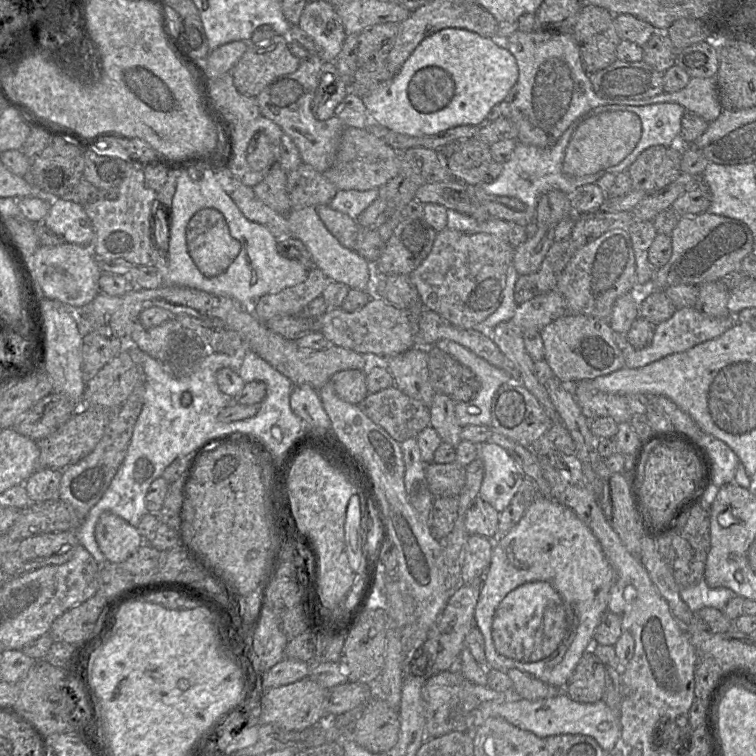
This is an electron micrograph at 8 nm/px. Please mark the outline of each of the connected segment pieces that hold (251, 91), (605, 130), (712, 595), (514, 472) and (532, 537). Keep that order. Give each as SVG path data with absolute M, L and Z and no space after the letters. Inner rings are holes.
M276 34L262 44L248 44L246 52L230 71L237 90L249 97L256 97L267 85L277 78L295 72L299 60L289 49L289 38Z
M672 102L596 107L574 121L551 147L540 148L517 142L497 180L481 185L488 195L516 198L528 209L536 210L540 197L552 190L570 196L583 185L595 184L605 173L627 171L636 158L651 146L676 145L685 111L684 107Z
M704 578L696 585L679 590L680 596L692 612L704 607L722 610L737 595L727 588L710 588Z
M495 443L480 444L478 457L484 464L484 477L478 496L500 513L510 504L524 475L509 453Z
M538 496L527 508L520 521L508 532L500 535L494 541L491 562L482 580L482 587L479 593L474 612L474 626L483 635L487 669L507 671L510 668L517 668L524 671L547 685L557 689L564 689L581 657L593 645L593 635L602 615L607 610L608 596L615 581L615 574L607 561L602 548L592 531L578 518L569 508L559 504L550 497Z

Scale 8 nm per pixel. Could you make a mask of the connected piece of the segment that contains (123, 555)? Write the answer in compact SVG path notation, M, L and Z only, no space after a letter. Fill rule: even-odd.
M111 511L100 515L95 539L106 560L112 563L123 563L144 543L137 527Z

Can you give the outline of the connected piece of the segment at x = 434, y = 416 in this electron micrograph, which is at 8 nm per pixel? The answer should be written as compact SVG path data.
M435 393L429 407L430 426L437 432L442 442L457 447L462 441L460 437L462 427L457 421L454 407L455 402L450 396Z

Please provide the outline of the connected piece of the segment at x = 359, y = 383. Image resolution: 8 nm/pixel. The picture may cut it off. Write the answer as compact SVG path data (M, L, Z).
M341 370L330 381L336 394L346 402L358 405L368 395L366 372L363 370Z

